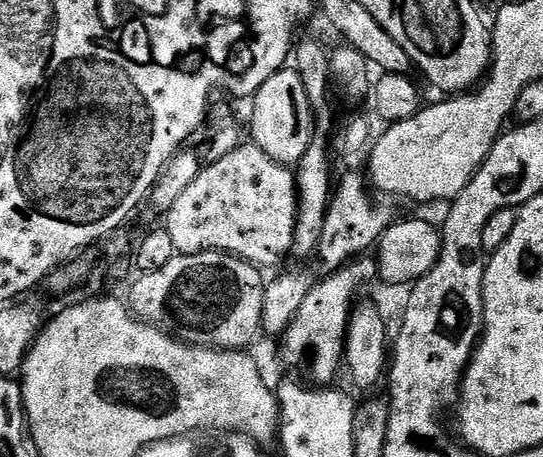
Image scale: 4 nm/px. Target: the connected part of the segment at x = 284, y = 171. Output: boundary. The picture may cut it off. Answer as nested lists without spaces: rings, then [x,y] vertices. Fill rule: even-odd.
[[[238,145],[235,146],[233,151],[227,151],[217,157],[219,159],[211,167],[203,166],[199,170],[196,181],[192,181],[192,185],[188,185],[188,189],[184,189],[184,193],[180,193],[180,197],[176,197],[176,205],[172,205],[172,209],[165,212],[164,226],[166,232],[172,237],[175,252],[179,255],[195,255],[205,251],[224,251],[228,255],[237,255],[239,259],[244,259],[247,263],[252,263],[259,269],[276,266],[294,247],[294,223],[298,219],[298,192],[296,190],[295,172],[289,166],[273,159],[267,151],[262,151],[259,147],[253,145],[247,145],[247,147]]]

